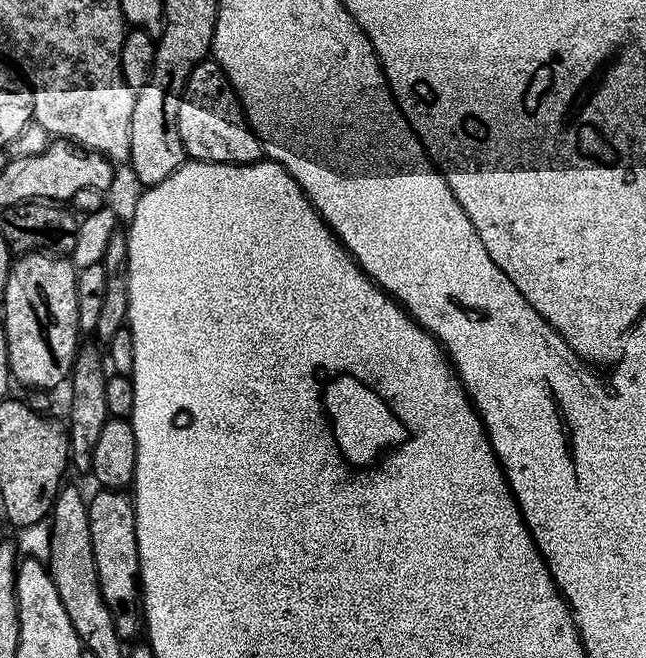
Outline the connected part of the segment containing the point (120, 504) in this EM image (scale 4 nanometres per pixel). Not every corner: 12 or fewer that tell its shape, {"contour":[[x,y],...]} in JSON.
{"contour":[[87,501],[98,586],[117,634],[142,632],[136,506]]}

